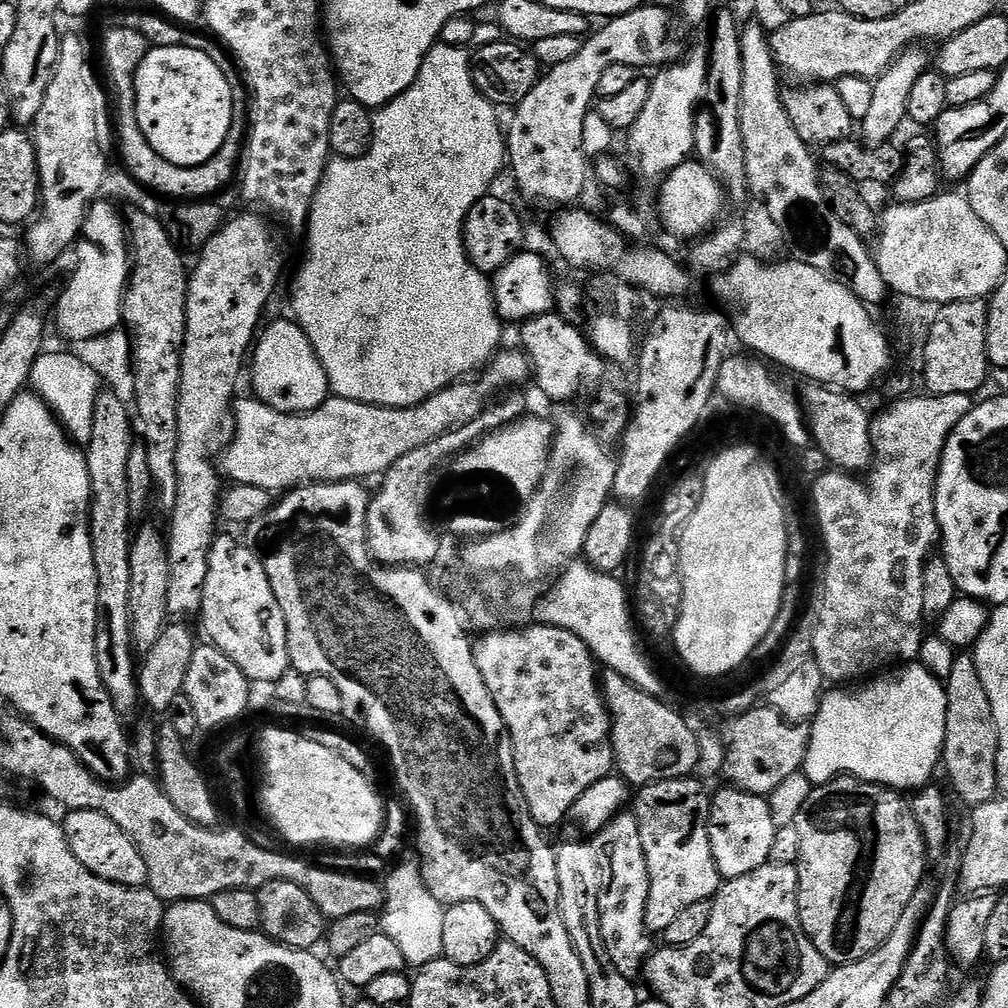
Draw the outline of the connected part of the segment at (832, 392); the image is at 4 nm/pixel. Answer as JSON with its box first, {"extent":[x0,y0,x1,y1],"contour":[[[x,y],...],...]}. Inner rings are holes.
{"extent":[802,382,872,474],"contour":[[[812,382],[807,387],[802,395],[802,411],[815,447],[820,448],[833,469],[849,474],[863,473],[872,460],[872,430],[867,410],[856,401],[859,399],[831,386]]]}

